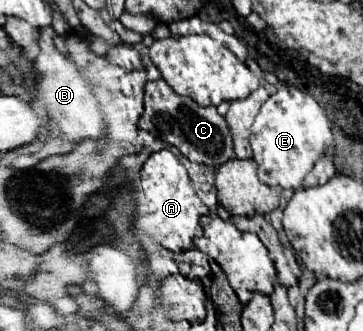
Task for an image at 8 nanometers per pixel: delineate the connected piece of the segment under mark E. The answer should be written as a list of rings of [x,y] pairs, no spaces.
[[[307,82],[307,93],[293,88],[293,86],[279,86],[277,92],[273,96],[267,98],[267,102],[261,106],[253,126],[251,126],[251,148],[253,148],[253,160],[257,162],[257,174],[259,180],[263,180],[265,184],[271,186],[281,186],[287,190],[297,190],[303,182],[303,178],[307,176],[307,172],[313,168],[315,160],[323,156],[325,148],[331,146],[331,126],[329,120],[325,116],[326,110],[323,104],[315,102],[309,94],[309,82]]]

